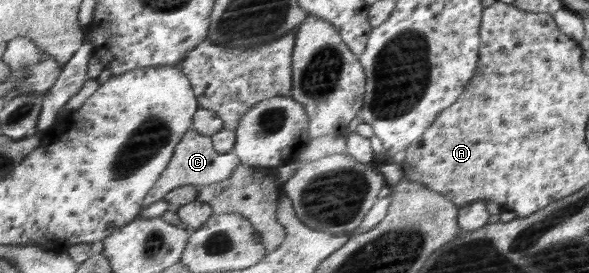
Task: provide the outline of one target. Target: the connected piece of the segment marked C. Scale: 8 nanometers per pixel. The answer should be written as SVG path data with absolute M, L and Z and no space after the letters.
M190 129L183 135L183 139L177 144L176 153L169 160L159 179L153 184L152 189L143 199L145 210L168 197L174 190L183 186L204 186L211 183L223 181L232 177L233 171L241 165L240 156L232 149L227 153L221 153L212 146L210 135L201 135L200 132Z

